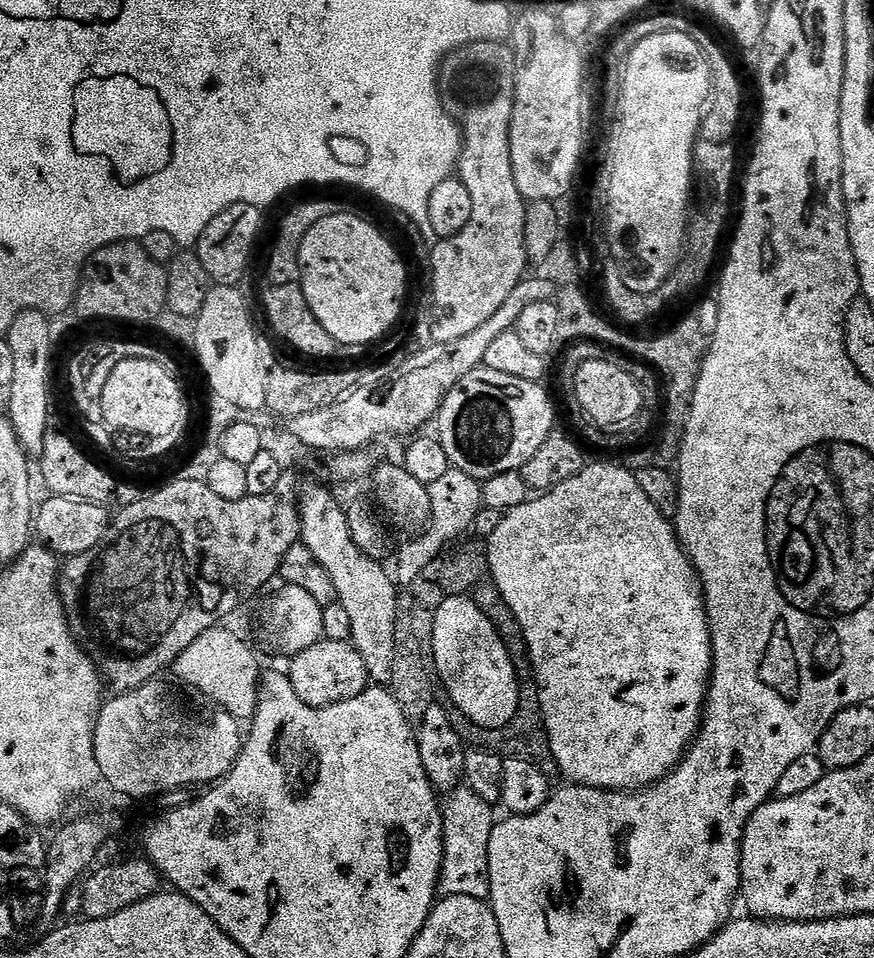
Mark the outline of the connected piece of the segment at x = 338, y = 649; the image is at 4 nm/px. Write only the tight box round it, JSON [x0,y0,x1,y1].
[286,639,370,708]

